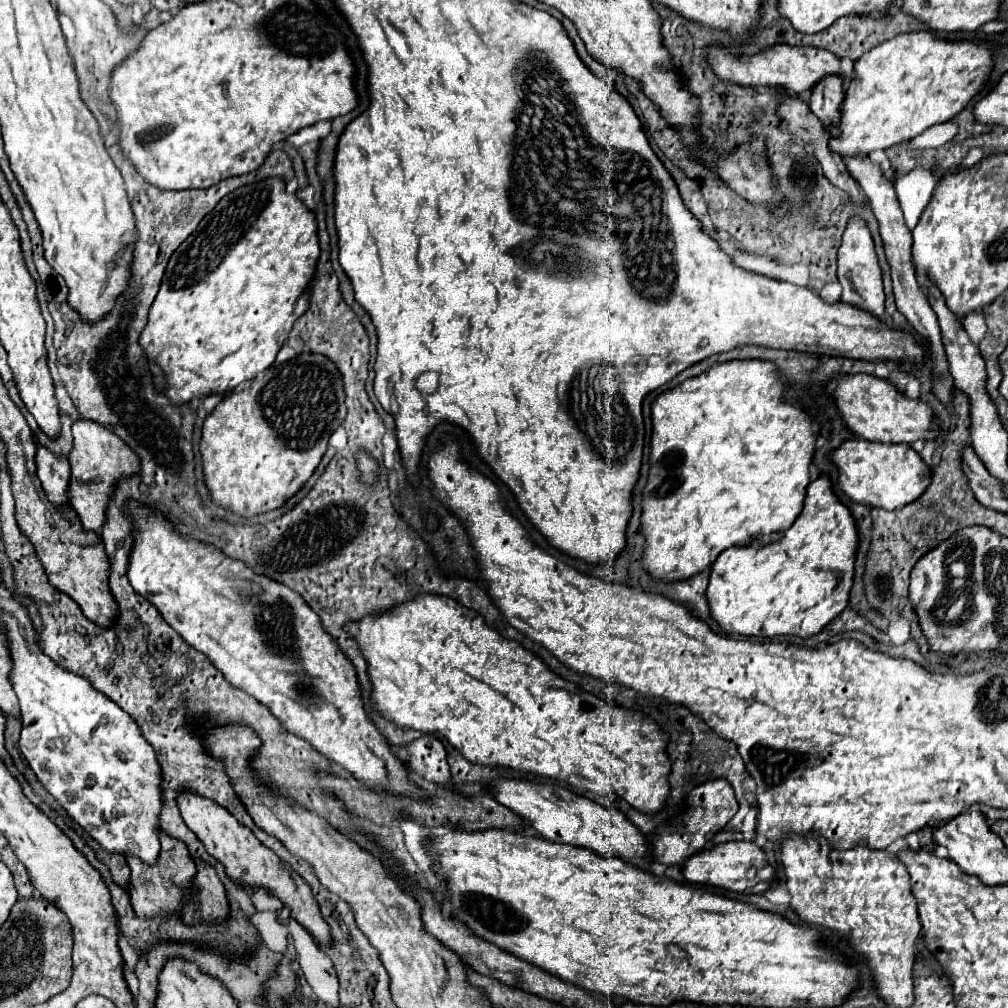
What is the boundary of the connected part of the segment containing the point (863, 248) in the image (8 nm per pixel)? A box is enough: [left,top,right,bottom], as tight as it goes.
[837,217,885,321]

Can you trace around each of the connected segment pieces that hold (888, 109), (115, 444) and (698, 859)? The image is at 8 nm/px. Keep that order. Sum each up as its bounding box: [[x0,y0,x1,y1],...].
[[829,31,993,155],[69,419,139,533],[683,841,773,891]]

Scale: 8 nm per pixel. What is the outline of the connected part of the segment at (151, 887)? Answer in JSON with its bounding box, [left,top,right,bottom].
[127,833,195,915]

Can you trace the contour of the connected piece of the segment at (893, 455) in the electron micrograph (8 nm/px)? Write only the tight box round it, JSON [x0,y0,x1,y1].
[831,439,931,511]

